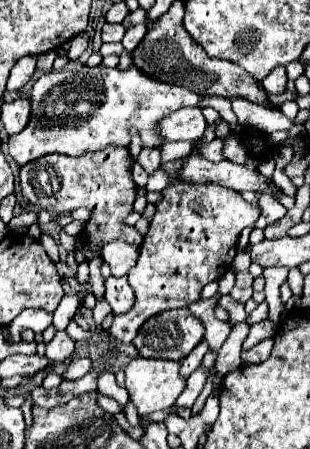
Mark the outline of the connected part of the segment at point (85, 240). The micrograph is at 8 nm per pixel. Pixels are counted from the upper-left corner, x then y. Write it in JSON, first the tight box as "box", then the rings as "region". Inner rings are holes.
{"box":[21,147,143,247],"region":[[[109,147],[105,151],[85,153],[81,157],[47,155],[21,167],[21,193],[31,205],[47,211],[51,209],[51,213],[69,213],[79,207],[89,209],[91,217],[77,237],[83,245],[99,243],[103,247],[105,243],[119,239],[139,247],[143,243],[141,233],[125,223],[125,217],[133,211],[133,201],[137,197],[137,185],[133,181],[131,167],[133,159],[129,155],[129,149],[123,147]],[[47,181],[59,183],[53,183],[53,189],[47,191]],[[49,197],[53,199],[49,201]]]}

